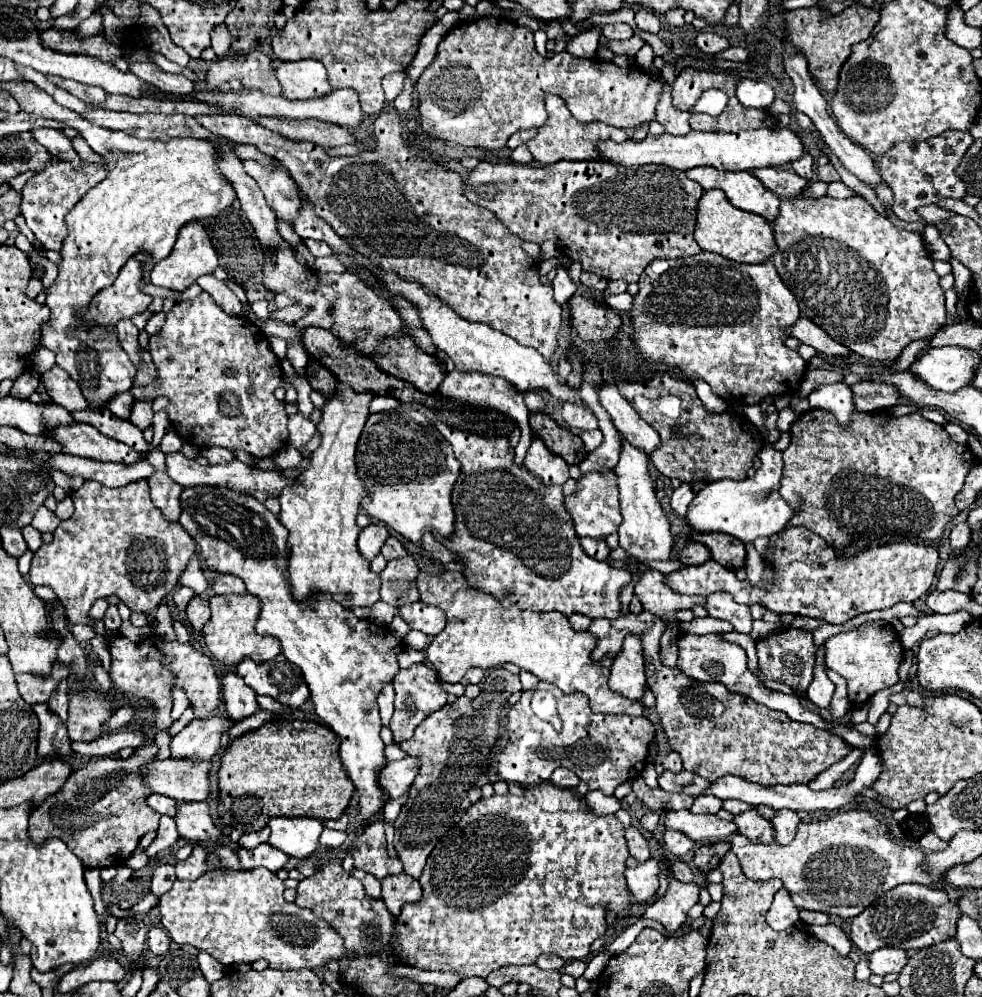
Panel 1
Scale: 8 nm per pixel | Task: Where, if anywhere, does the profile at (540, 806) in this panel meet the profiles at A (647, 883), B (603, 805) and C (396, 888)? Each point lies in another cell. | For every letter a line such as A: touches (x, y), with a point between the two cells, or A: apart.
A: touches (627, 885)
B: touches (593, 811)
C: touches (417, 901)

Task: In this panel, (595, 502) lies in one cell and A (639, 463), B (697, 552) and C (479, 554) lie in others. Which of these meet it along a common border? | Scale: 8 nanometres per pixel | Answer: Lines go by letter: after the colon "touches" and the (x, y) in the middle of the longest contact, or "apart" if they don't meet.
A: touches (618, 500)
B: apart
C: touches (571, 518)

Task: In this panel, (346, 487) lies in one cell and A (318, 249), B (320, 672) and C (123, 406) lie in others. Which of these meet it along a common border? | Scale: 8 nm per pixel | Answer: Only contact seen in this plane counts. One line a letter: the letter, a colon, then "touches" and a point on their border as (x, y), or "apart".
A: apart
B: touches (288, 580)
C: apart

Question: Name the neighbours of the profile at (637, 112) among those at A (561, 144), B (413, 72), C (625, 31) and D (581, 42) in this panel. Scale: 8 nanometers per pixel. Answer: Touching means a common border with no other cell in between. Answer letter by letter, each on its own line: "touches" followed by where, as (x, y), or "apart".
A: touches (573, 115)
B: touches (436, 53)
C: apart
D: touches (578, 56)

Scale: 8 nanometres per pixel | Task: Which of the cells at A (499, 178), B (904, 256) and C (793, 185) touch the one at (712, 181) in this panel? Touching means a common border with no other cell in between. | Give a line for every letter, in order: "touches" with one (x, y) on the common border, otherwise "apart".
A: touches (694, 180)
B: touches (779, 212)
C: touches (763, 184)

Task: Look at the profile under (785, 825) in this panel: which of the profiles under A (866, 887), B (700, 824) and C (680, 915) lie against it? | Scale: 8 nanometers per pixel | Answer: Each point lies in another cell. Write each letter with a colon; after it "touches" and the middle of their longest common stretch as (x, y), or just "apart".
A: touches (793, 837)
B: apart
C: apart

